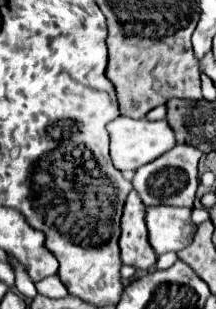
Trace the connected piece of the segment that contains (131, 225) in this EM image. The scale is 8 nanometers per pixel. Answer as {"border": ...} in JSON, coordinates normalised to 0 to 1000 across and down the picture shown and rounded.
{"border":[[[606,615],[560,699],[560,764],[551,764],[560,841],[644,874],[690,874],[727,822],[681,783],[681,731],[671,731],[671,667],[644,647],[634,621]]]}

